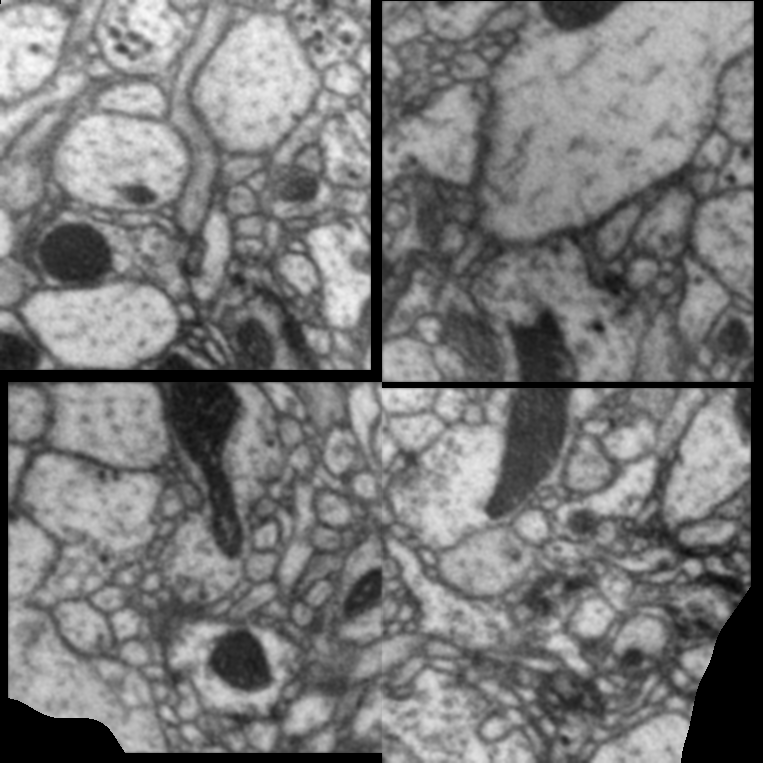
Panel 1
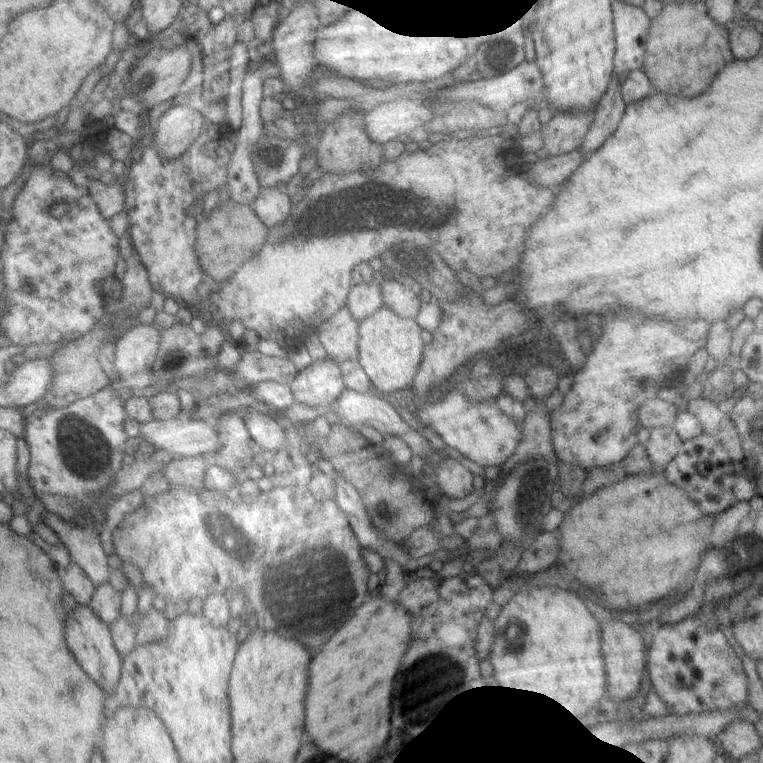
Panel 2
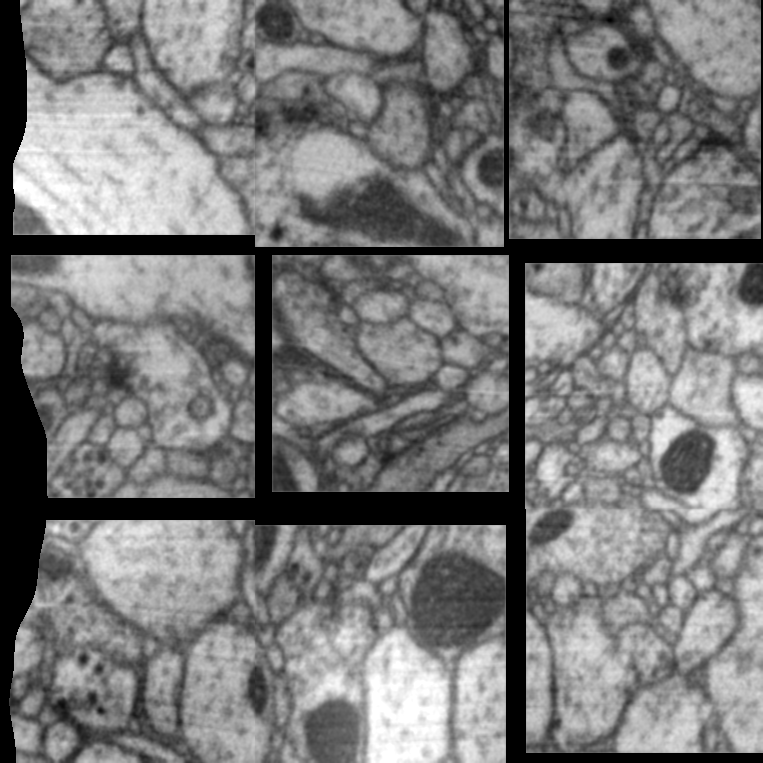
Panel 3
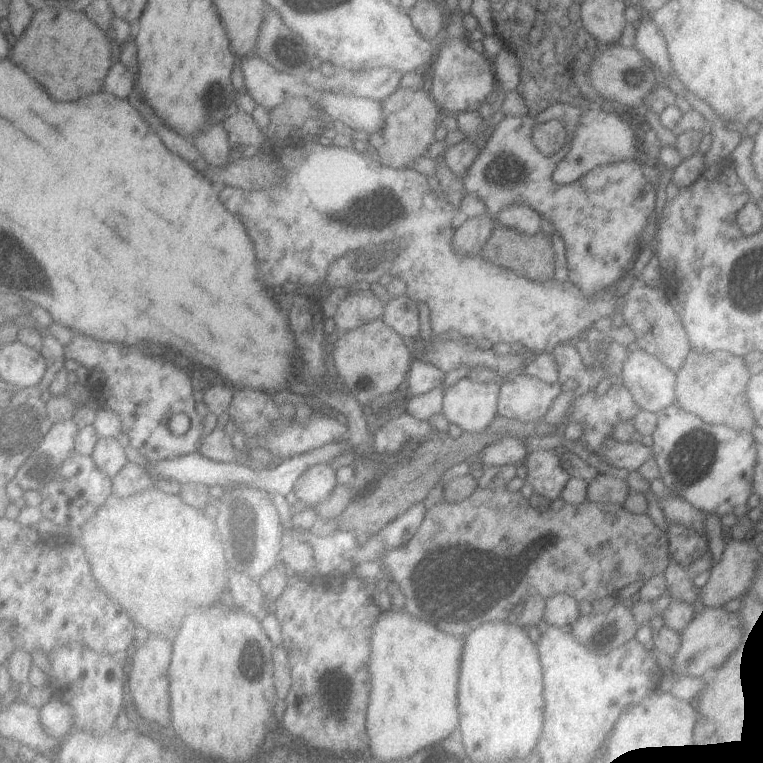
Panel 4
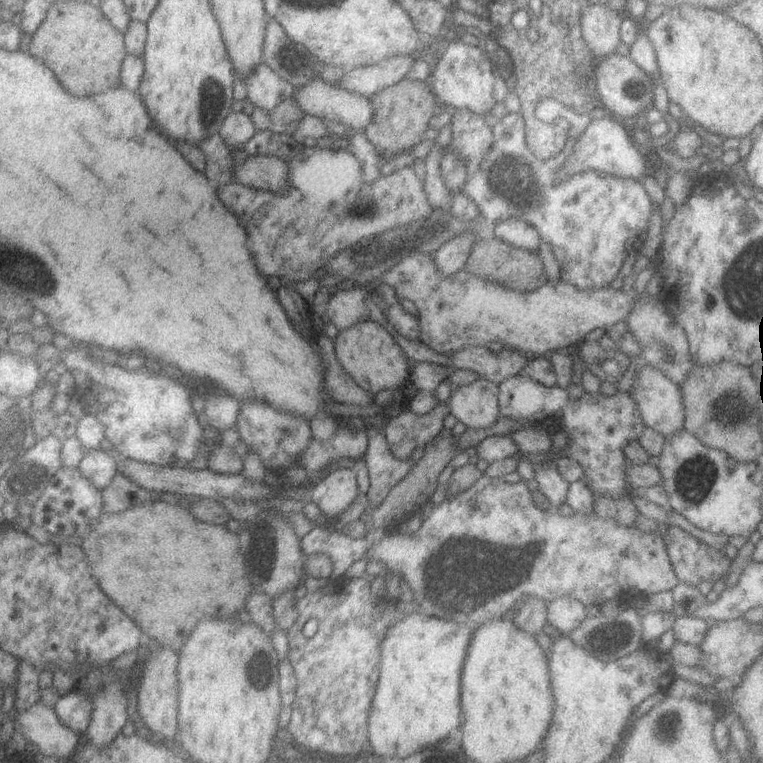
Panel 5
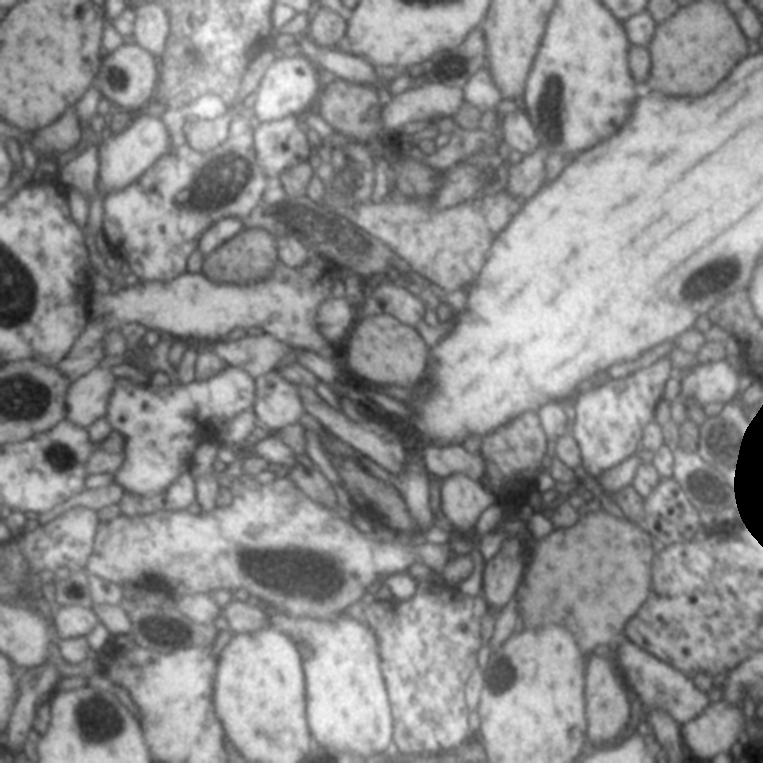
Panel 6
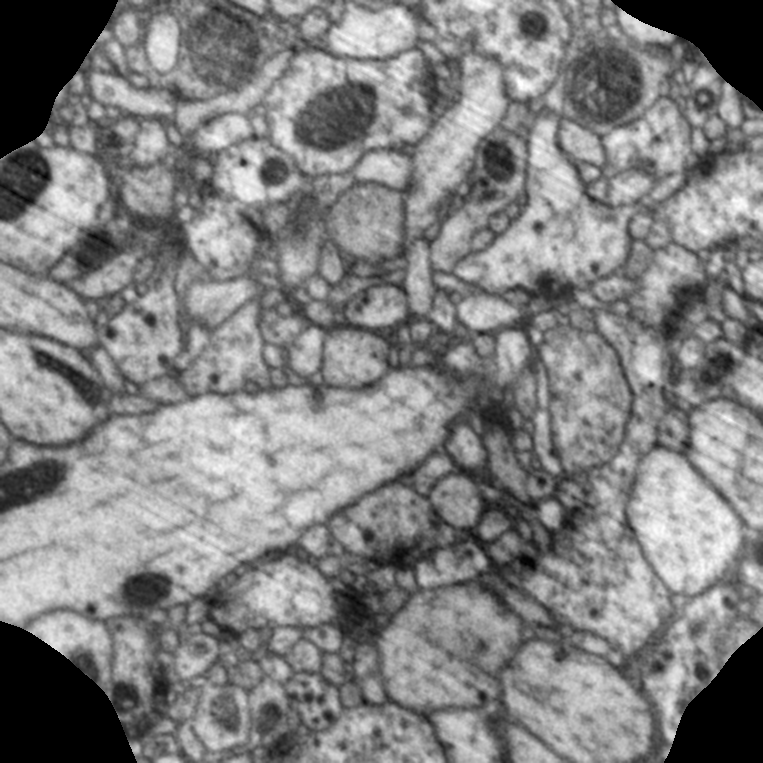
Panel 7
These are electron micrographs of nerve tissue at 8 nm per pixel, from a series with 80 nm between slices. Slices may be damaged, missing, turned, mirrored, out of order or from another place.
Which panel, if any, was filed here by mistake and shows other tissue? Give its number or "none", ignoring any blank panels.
none

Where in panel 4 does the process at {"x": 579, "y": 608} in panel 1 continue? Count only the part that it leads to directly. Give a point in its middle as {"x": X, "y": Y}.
{"x": 602, "y": 138}

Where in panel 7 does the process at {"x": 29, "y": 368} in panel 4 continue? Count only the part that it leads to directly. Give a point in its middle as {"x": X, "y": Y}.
{"x": 195, "y": 656}

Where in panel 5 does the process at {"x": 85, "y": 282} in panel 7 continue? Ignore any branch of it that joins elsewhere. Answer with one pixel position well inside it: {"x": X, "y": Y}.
{"x": 316, "y": 98}

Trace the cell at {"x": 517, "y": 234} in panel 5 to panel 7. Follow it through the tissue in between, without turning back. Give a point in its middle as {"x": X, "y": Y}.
{"x": 392, "y": 169}

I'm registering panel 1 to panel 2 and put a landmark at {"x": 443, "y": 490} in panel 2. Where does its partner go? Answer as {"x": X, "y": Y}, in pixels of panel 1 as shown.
{"x": 280, "y": 285}

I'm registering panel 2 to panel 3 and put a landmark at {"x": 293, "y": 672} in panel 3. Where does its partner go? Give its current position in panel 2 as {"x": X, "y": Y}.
{"x": 470, "y": 625}

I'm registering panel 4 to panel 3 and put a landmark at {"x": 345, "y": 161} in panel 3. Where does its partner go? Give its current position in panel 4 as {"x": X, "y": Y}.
{"x": 352, "y": 176}

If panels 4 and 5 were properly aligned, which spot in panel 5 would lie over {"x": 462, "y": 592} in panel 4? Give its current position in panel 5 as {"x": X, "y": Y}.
{"x": 462, "y": 582}

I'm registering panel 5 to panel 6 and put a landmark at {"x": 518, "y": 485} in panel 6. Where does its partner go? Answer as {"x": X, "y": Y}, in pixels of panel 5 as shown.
{"x": 280, "y": 485}

